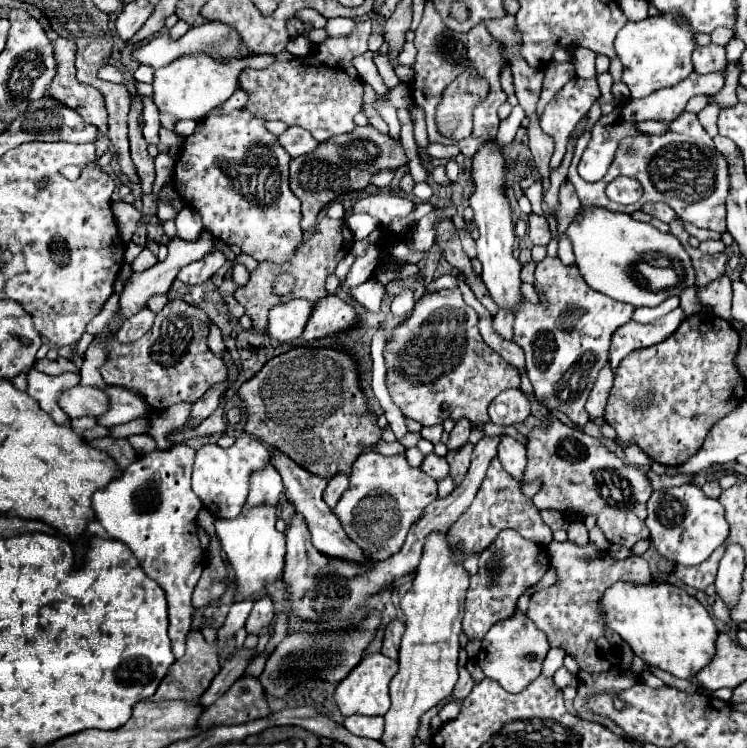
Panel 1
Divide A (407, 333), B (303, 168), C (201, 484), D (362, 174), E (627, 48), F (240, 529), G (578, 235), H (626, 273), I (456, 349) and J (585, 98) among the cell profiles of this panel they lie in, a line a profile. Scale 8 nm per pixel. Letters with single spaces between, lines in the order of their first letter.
A I
B D
C
E
F
G H
J

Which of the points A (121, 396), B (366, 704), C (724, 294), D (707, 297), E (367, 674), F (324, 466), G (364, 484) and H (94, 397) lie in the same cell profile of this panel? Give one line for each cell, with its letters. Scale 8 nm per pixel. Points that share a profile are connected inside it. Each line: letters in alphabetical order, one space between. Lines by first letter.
A
B E
C D
F
G
H

